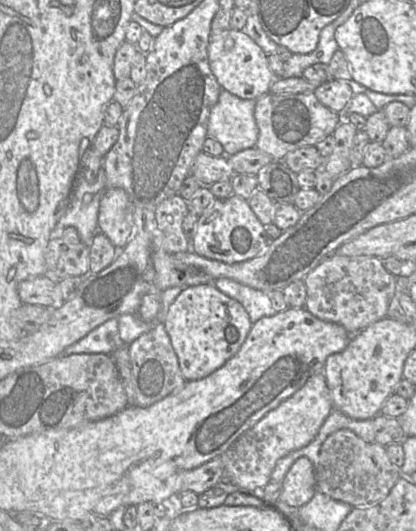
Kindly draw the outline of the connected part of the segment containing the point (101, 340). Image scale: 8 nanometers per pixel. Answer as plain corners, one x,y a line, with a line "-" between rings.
111,318
77,342
66,347
59,356
81,353
103,353
110,355
119,345
118,319

